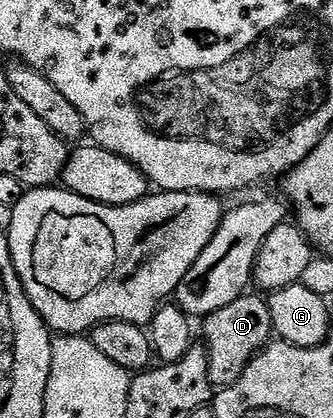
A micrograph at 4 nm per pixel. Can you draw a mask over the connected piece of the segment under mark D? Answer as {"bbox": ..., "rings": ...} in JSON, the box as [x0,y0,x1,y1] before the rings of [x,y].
{"bbox":[202,294,273,389],"rings":[[[244,294],[202,321],[203,336],[209,358],[209,378],[216,389],[228,388],[245,370],[256,354],[267,347],[273,336],[267,300],[262,295]]]}

